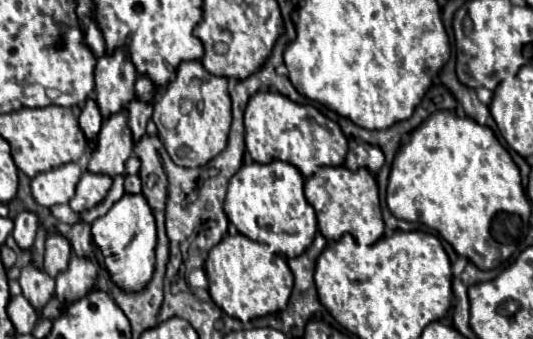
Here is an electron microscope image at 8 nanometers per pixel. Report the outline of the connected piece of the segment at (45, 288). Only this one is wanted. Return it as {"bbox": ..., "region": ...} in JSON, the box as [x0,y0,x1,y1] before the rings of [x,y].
{"bbox":[19,265,55,319],"region":[[[25,265],[21,269],[21,277],[19,277],[19,285],[23,289],[23,295],[29,299],[29,303],[33,303],[33,307],[37,307],[37,315],[41,319],[41,311],[43,307],[49,303],[49,299],[53,297],[53,289],[55,289],[55,279],[49,277],[45,271],[37,269],[35,265]]]}

